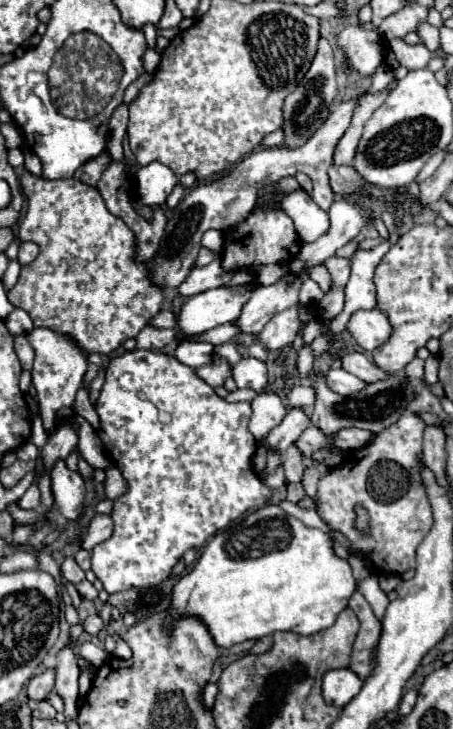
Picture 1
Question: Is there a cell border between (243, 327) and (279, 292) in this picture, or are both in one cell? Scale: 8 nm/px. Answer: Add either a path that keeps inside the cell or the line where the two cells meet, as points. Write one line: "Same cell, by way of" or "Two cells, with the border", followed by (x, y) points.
Same cell, by way of (260, 312)

